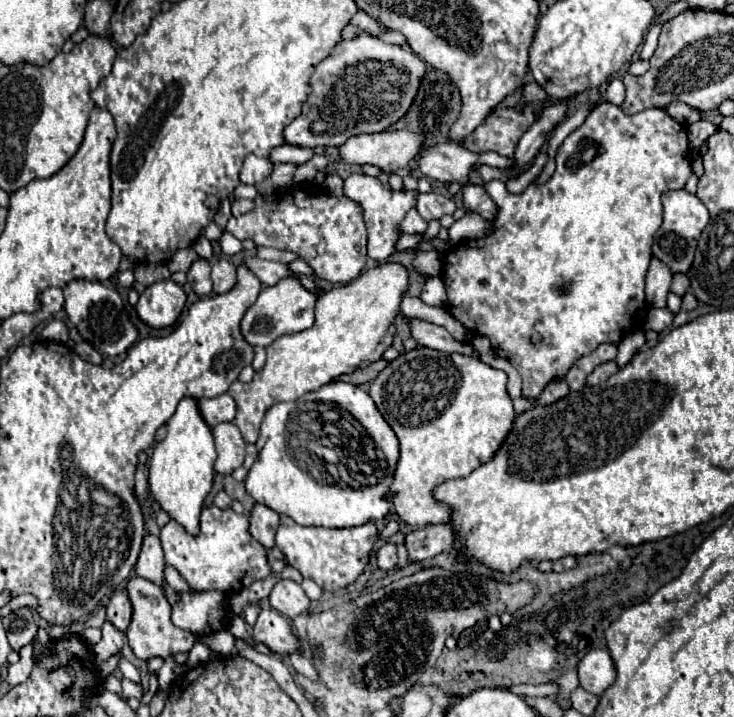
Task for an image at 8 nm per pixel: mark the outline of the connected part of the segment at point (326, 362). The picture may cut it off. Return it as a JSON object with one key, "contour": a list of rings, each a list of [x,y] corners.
{"contour":[[[385,262],[371,270],[365,270],[353,282],[321,294],[317,300],[317,306],[315,306],[315,326],[309,330],[303,330],[297,334],[287,334],[287,336],[281,336],[279,340],[275,340],[267,348],[265,368],[261,372],[257,372],[249,384],[243,384],[239,380],[235,384],[231,384],[229,394],[237,402],[237,416],[235,416],[233,424],[241,430],[245,442],[257,442],[261,422],[273,404],[297,400],[299,396],[303,396],[307,392],[319,390],[323,384],[329,384],[333,378],[337,378],[341,374],[351,374],[359,368],[367,368],[369,364],[377,362],[383,356],[383,352],[393,344],[395,318],[401,310],[401,300],[407,294],[407,288],[409,288],[407,268],[397,262]]]}

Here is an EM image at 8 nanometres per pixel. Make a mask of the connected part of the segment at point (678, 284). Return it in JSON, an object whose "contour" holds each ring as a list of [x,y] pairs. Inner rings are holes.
{"contour":[[[683,274],[683,276],[673,276],[673,284],[671,284],[671,292],[677,294],[677,296],[683,296],[689,288],[689,278]]]}

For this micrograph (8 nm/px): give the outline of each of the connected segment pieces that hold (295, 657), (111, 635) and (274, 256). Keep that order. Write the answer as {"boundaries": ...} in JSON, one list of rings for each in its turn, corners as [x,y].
{"boundaries":[[[[291,654],[291,666],[293,666],[299,674],[307,676],[309,680],[319,682],[319,674],[317,674],[317,670],[315,670],[315,666],[311,664],[309,658],[303,658],[303,656],[299,656],[299,654]]],[[[111,622],[103,624],[103,638],[97,644],[91,644],[91,654],[95,662],[105,662],[113,654],[121,654],[123,648],[123,632],[119,632]]],[[[263,246],[257,248],[257,256],[265,258],[265,260],[275,260],[275,262],[281,262],[281,264],[289,264],[291,260],[297,258],[293,252],[283,252],[283,250],[277,250],[277,248],[263,248]]]]}

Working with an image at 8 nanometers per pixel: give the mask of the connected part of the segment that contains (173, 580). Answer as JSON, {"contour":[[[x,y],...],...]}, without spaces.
{"contour":[[[165,566],[165,582],[175,590],[175,592],[187,592],[189,584],[183,580],[183,576],[173,568],[173,566]]]}

